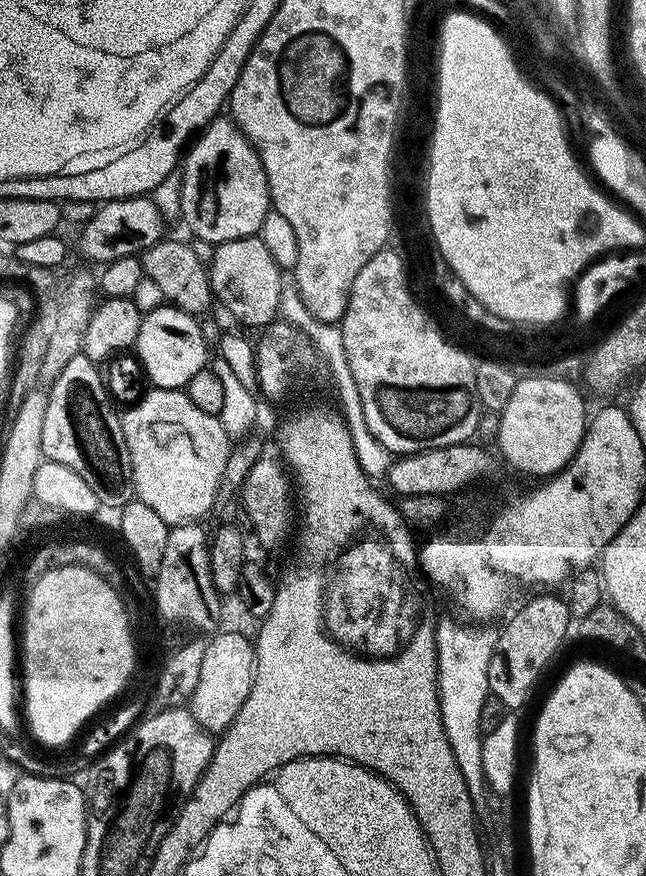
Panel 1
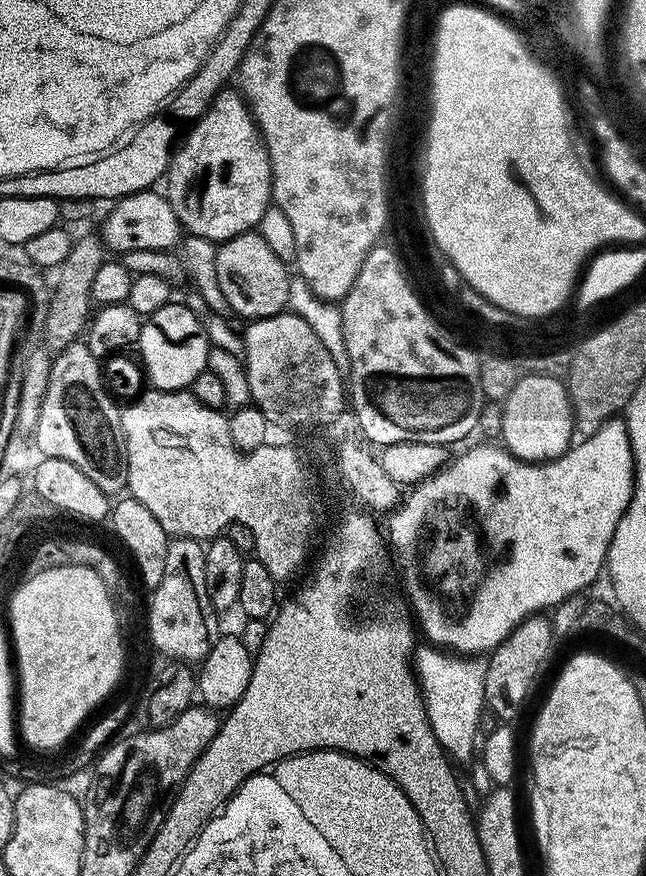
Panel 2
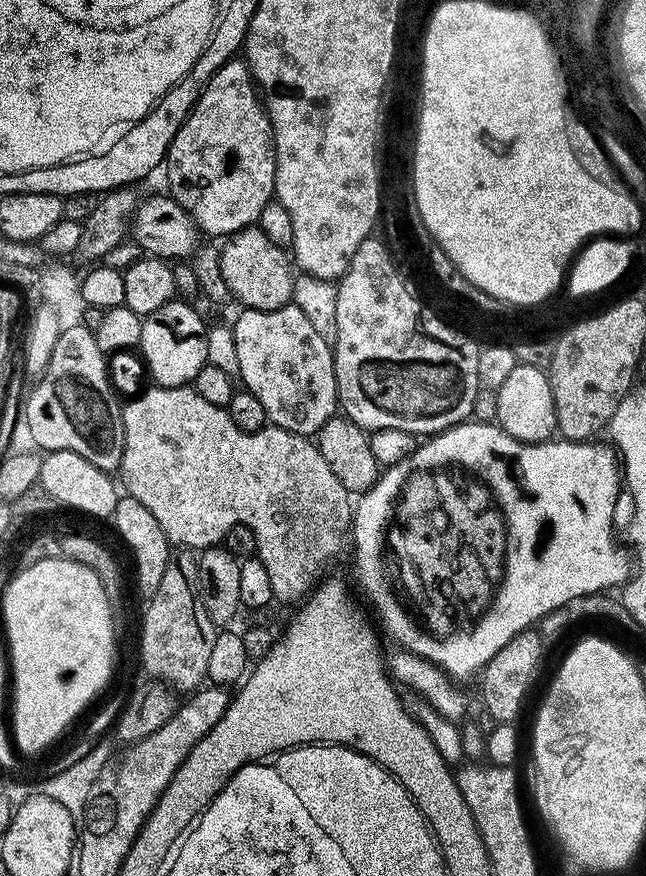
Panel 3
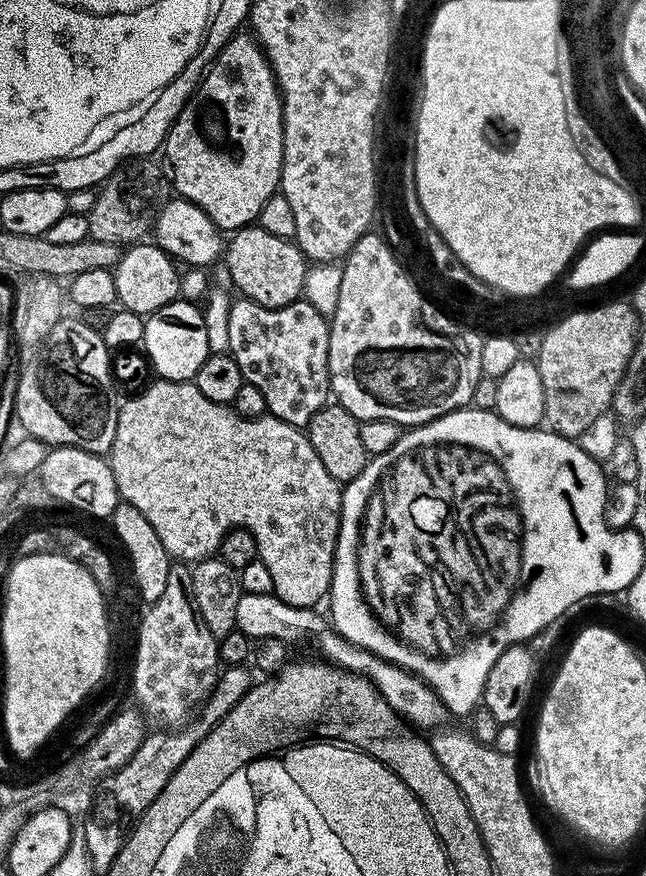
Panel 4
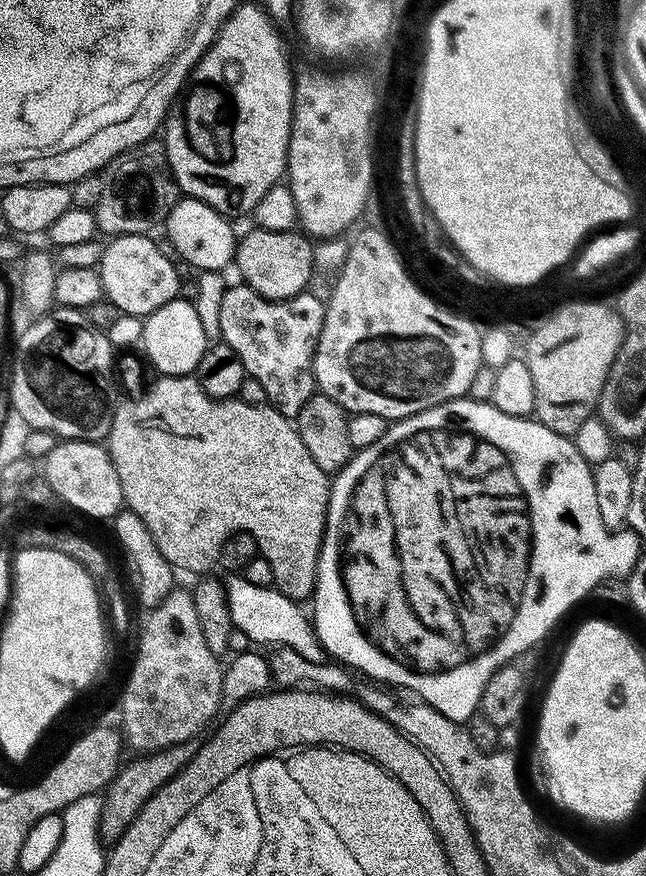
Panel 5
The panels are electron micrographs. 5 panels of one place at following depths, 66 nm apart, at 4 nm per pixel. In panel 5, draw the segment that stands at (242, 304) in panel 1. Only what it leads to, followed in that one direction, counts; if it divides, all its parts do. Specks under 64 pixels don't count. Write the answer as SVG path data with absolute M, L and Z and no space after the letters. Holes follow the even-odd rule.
M253 227L251 231L246 233L245 236L243 233L236 245L234 268L240 271L239 279L252 287L253 292L258 293L267 300L289 300L297 296L298 293L305 291L311 285L308 283L311 282L312 276L314 277L312 263L313 241L300 230L275 232L274 230L262 230Z

